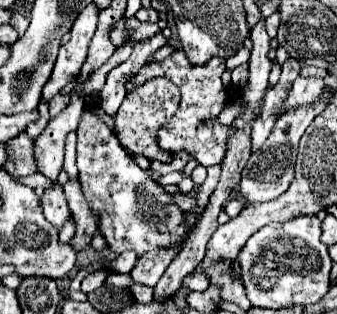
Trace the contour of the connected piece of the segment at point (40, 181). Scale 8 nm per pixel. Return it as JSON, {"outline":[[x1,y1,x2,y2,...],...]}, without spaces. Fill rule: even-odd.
{"outline":[[34,173,34,175,30,175,30,177,20,177,18,179,22,185,28,185,28,187,32,187,32,189,36,189,36,187,48,187,48,185,52,185,52,181,48,181,44,175,38,175,38,173]]}

